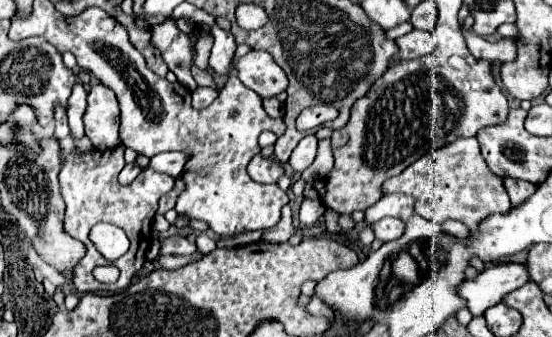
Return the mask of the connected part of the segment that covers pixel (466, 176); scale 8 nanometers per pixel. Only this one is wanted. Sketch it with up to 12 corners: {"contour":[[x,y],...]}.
{"contour":[[457,139],[383,183],[415,211],[471,233],[509,213],[479,141]]}

